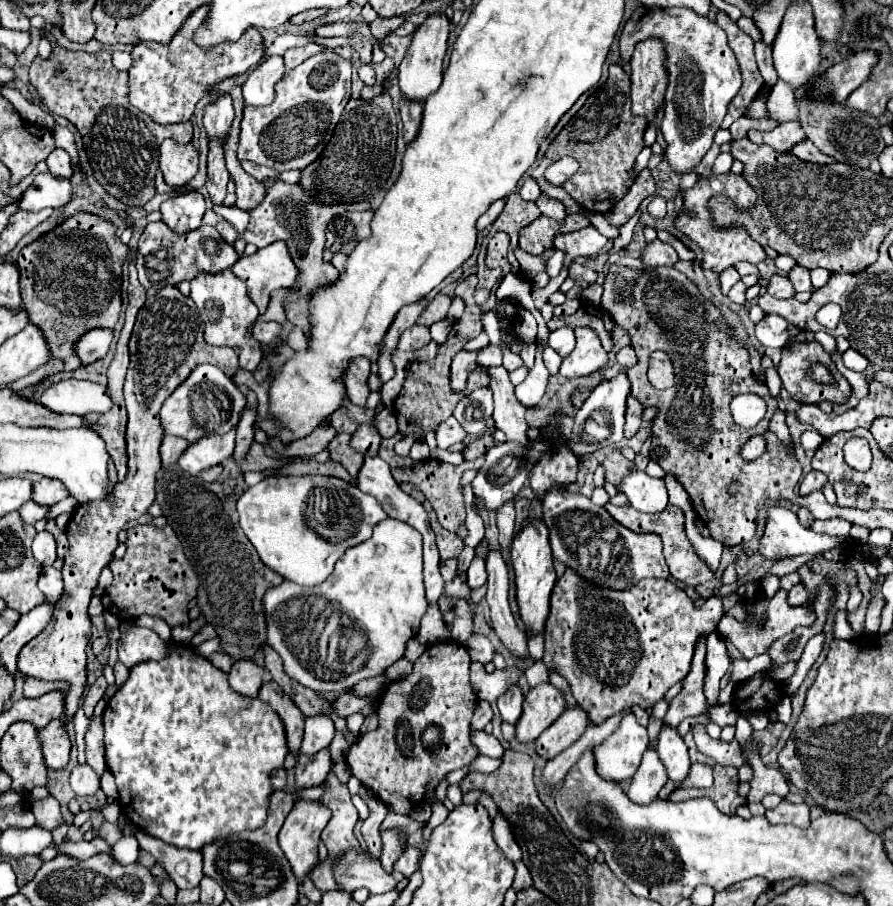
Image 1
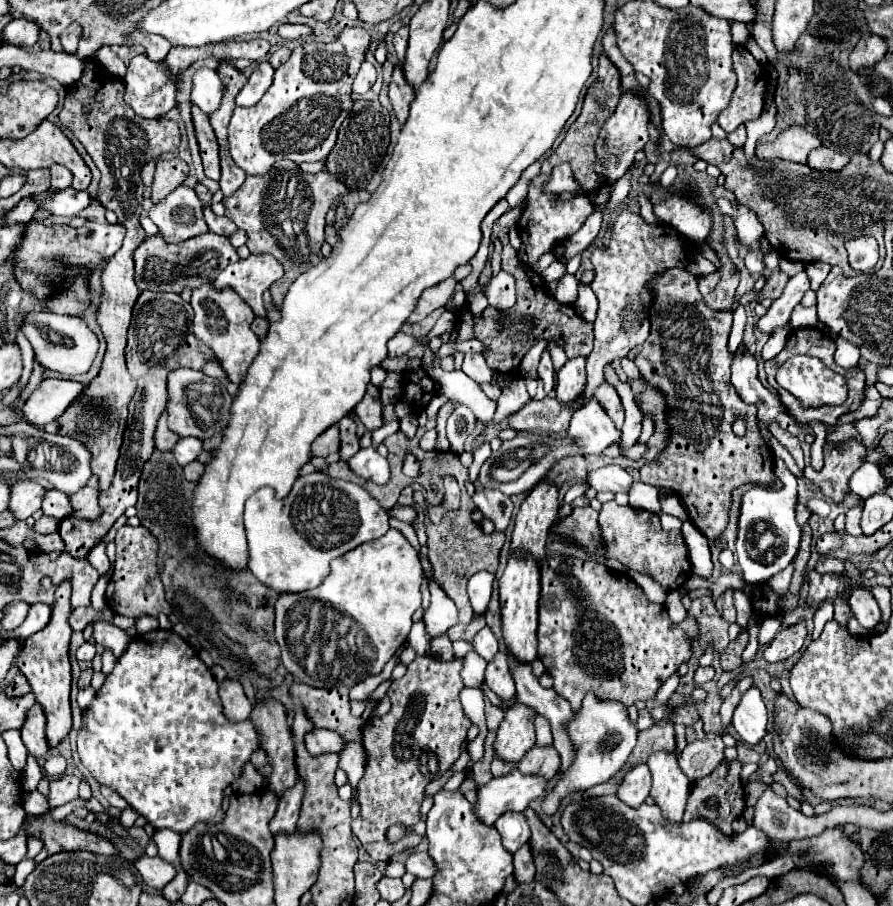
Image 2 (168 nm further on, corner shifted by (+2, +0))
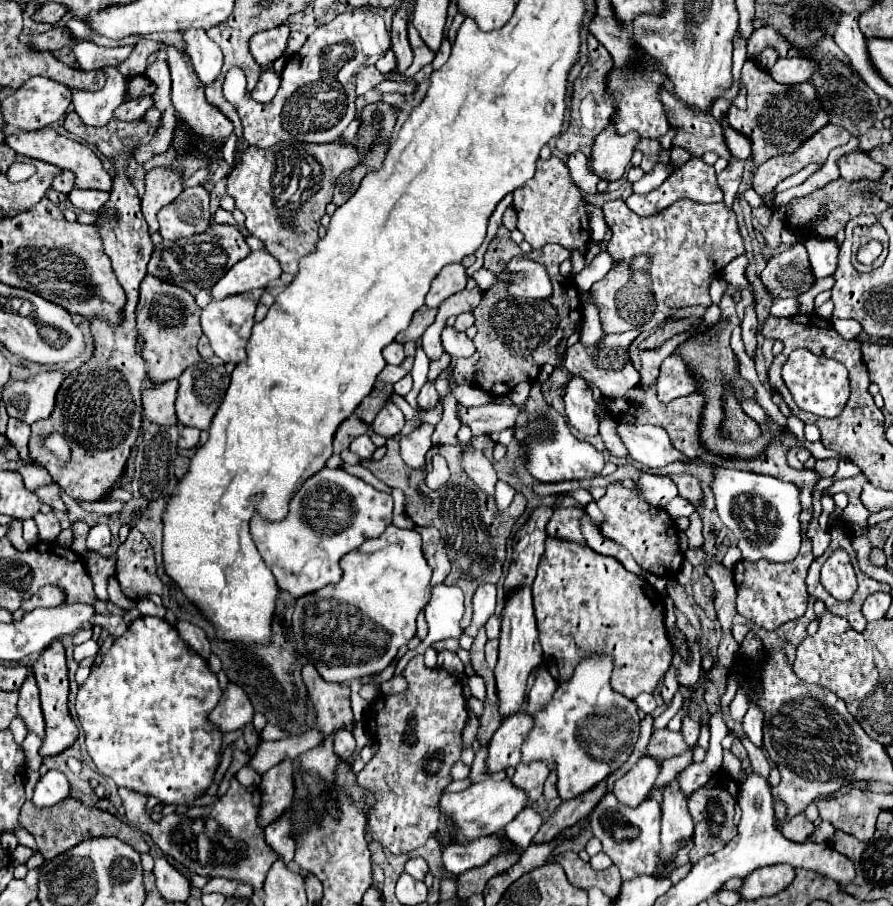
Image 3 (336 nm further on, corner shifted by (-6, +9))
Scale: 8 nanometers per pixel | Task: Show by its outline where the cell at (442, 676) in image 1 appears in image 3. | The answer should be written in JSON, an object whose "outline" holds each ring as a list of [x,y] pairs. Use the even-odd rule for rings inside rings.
{"outline":[[[416,655],[408,661],[402,675],[408,681],[408,689],[402,695],[384,695],[374,707],[370,707],[366,729],[370,739],[378,745],[378,751],[358,773],[358,783],[378,795],[378,801],[370,811],[368,833],[394,855],[420,849],[434,835],[434,829],[438,829],[438,799],[442,789],[452,781],[450,767],[460,761],[462,727],[468,719],[462,685],[446,669],[430,669],[424,665],[424,655]]]}

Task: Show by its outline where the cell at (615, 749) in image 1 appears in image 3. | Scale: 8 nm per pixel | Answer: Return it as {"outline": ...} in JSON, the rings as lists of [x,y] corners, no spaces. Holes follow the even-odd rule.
{"outline":[[[610,655],[604,657],[588,657],[584,659],[576,671],[574,677],[568,683],[560,683],[556,693],[552,695],[552,701],[546,705],[544,711],[534,715],[534,729],[526,737],[526,743],[522,747],[522,761],[530,763],[536,759],[542,759],[548,763],[550,769],[556,771],[558,775],[558,797],[562,801],[574,799],[606,779],[610,773],[622,767],[622,763],[630,755],[630,747],[636,743],[638,733],[640,733],[640,717],[638,717],[638,707],[634,701],[622,697],[614,689],[610,689],[610,671],[612,671],[612,659]],[[614,713],[624,713],[622,719],[630,723],[630,733],[626,745],[616,753],[616,759],[604,761],[604,749],[596,749],[596,739],[586,733],[586,723],[590,717],[606,717]]]}

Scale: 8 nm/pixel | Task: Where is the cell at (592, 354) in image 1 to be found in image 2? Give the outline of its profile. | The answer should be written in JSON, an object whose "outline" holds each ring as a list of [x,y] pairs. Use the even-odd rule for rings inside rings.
{"outline":[[[584,356],[568,360],[558,376],[556,376],[556,400],[564,406],[572,406],[582,394],[586,386],[586,370],[584,370]]]}

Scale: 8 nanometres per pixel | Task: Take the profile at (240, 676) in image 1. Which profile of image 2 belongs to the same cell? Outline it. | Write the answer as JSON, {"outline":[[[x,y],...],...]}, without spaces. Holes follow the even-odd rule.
{"outline":[[[224,680],[220,684],[220,698],[222,698],[222,706],[224,706],[224,716],[230,722],[242,722],[242,720],[250,718],[252,706],[250,706],[240,682]]]}

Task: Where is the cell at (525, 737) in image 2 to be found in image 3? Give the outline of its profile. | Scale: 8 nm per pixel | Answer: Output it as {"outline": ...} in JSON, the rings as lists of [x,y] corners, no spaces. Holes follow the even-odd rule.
{"outline":[[[518,711],[502,721],[498,731],[492,735],[488,747],[488,773],[502,771],[506,767],[516,767],[522,761],[522,741],[526,733],[534,727],[532,715]]]}

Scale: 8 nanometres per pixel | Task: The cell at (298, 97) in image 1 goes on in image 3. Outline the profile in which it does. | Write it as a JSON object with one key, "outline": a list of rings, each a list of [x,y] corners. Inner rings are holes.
{"outline":[[[352,11],[352,13],[342,13],[334,21],[320,25],[302,45],[298,53],[294,53],[282,71],[282,83],[274,99],[266,105],[254,103],[252,95],[246,89],[246,77],[240,69],[232,69],[226,75],[224,81],[224,97],[238,109],[238,115],[242,119],[244,127],[244,139],[248,145],[268,149],[270,145],[282,143],[282,141],[302,141],[302,143],[330,143],[338,141],[342,131],[350,125],[352,119],[356,119],[356,75],[368,67],[374,65],[390,47],[390,33],[386,31],[384,19],[378,13],[372,11]]]}

